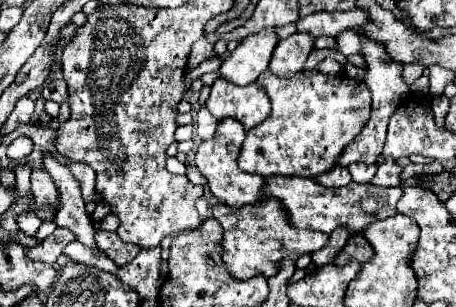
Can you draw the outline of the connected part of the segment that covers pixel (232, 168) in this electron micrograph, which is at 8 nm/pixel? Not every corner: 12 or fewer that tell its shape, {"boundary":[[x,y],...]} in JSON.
{"boundary":[[220,120],[196,150],[212,194],[232,208],[264,198],[264,178],[236,164],[242,124]]}

